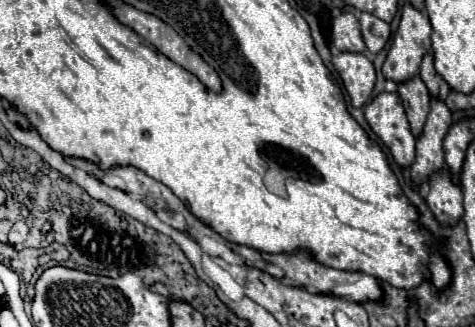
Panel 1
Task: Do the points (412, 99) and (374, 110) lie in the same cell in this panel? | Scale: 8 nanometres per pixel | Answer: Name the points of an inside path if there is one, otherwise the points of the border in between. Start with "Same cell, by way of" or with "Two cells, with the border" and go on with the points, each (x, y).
Two cells, with the border (397, 92), (399, 94), (399, 97), (401, 98), (407, 119), (409, 120), (409, 125), (411, 126), (411, 133), (416, 138)

